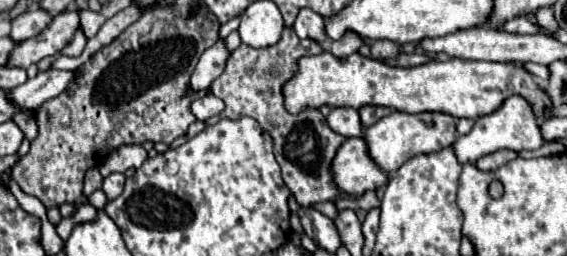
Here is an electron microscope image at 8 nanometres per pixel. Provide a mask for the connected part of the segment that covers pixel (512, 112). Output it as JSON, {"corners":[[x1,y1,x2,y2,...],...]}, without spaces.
{"corners":[[511,95,509,99,503,101,499,109,495,109,489,115,479,117,473,129,453,143,455,155,461,163,475,163,479,157,499,151,499,149,523,151,523,149,539,149,541,145,545,145,545,139,541,139,541,131,539,131,539,123,533,113,533,107,521,95]]}

